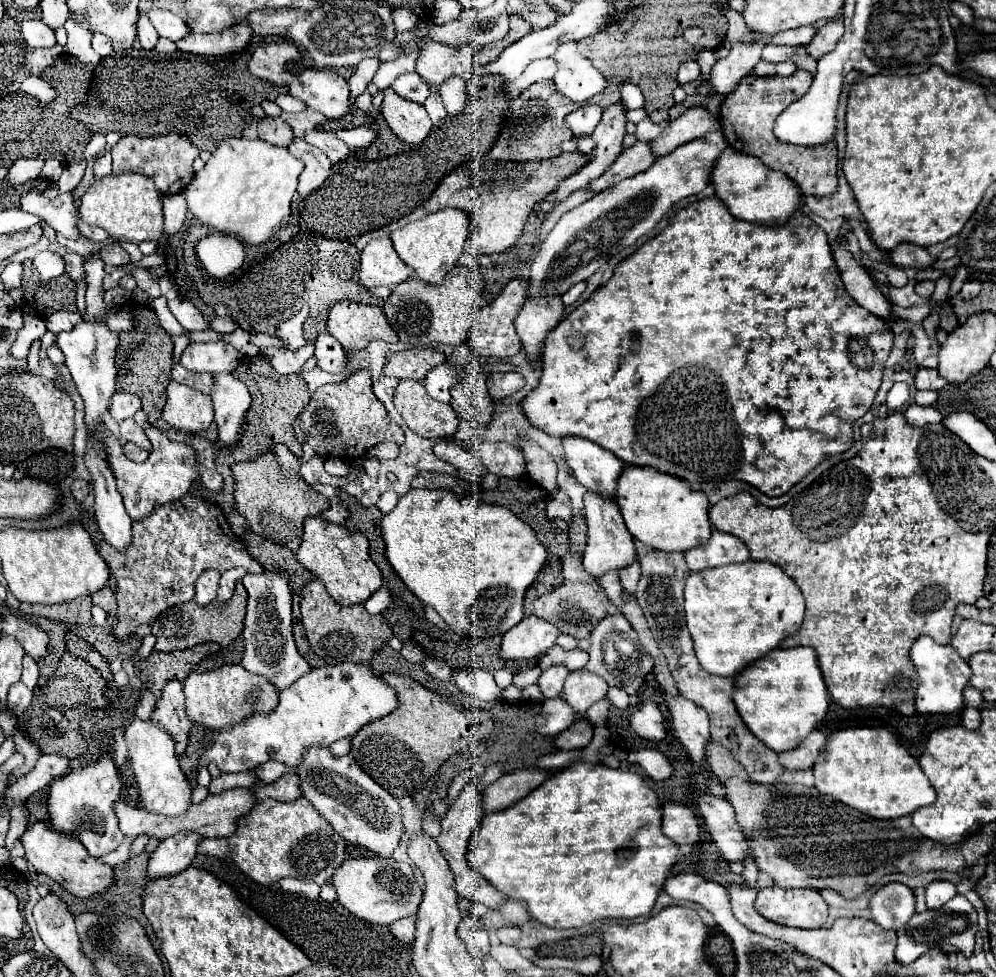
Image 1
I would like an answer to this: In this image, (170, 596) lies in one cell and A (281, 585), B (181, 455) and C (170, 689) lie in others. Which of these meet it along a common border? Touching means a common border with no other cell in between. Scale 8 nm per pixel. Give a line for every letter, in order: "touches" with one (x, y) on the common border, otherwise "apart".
A: touches (255, 573)
B: touches (161, 504)
C: apart

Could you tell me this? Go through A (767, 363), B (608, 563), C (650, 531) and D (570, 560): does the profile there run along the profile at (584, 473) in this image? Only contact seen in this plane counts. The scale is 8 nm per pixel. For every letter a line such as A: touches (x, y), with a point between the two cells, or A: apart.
A: touches (598, 444)
B: touches (600, 492)
C: touches (617, 481)
D: apart

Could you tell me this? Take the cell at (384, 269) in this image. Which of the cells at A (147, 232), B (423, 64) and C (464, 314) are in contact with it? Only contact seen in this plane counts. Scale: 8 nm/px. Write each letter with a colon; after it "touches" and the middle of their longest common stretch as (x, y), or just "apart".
A: apart
B: apart
C: touches (403, 281)

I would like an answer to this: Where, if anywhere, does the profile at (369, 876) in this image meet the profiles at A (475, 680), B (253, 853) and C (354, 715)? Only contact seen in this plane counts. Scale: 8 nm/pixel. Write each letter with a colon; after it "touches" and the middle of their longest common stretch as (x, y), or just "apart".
A: apart
B: touches (337, 867)
C: apart

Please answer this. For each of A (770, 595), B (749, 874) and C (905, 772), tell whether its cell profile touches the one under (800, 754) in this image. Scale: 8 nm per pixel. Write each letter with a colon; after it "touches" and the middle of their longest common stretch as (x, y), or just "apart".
A: apart
B: apart
C: touches (822, 753)

